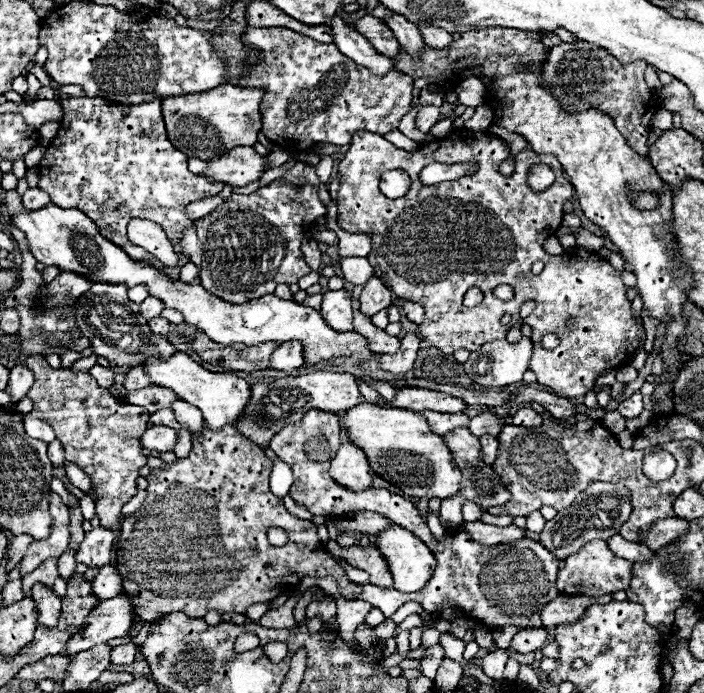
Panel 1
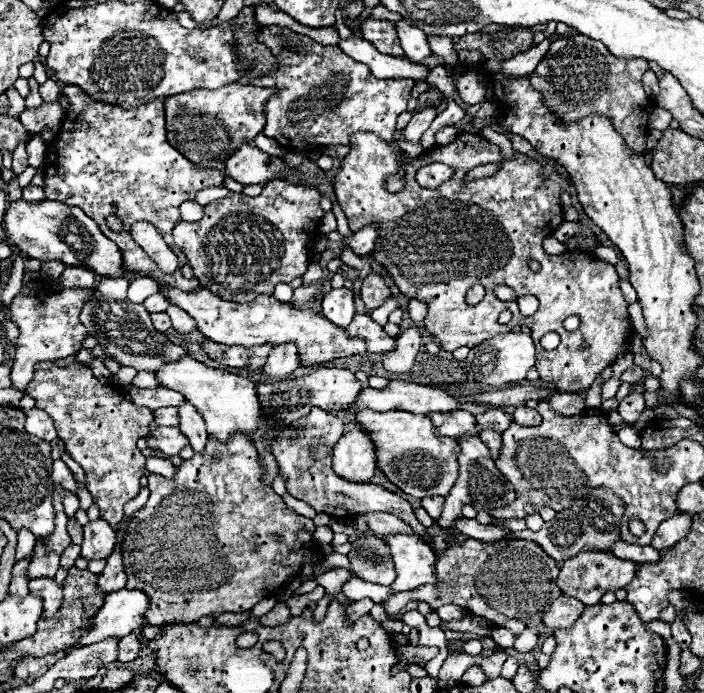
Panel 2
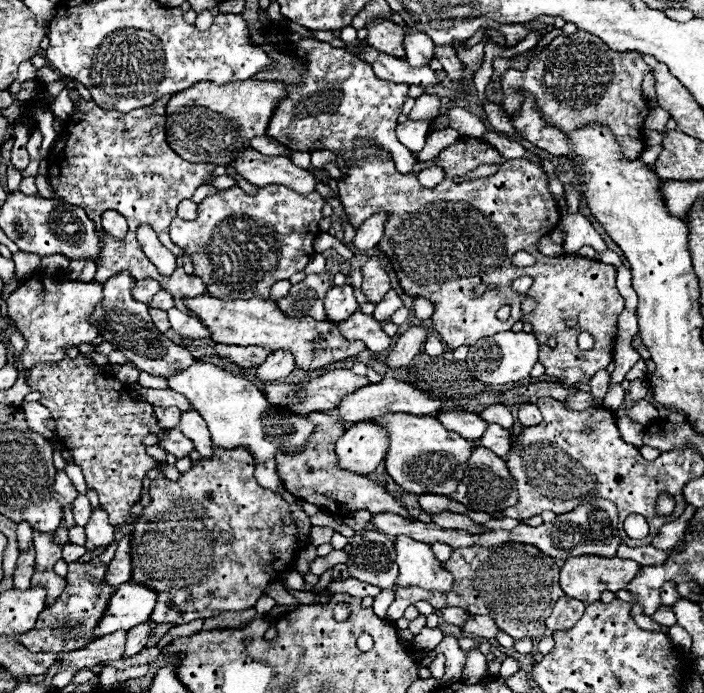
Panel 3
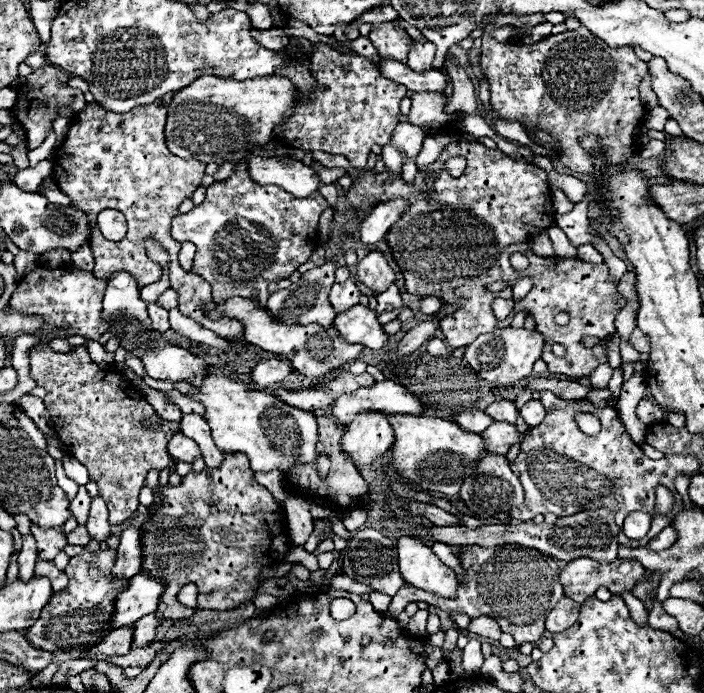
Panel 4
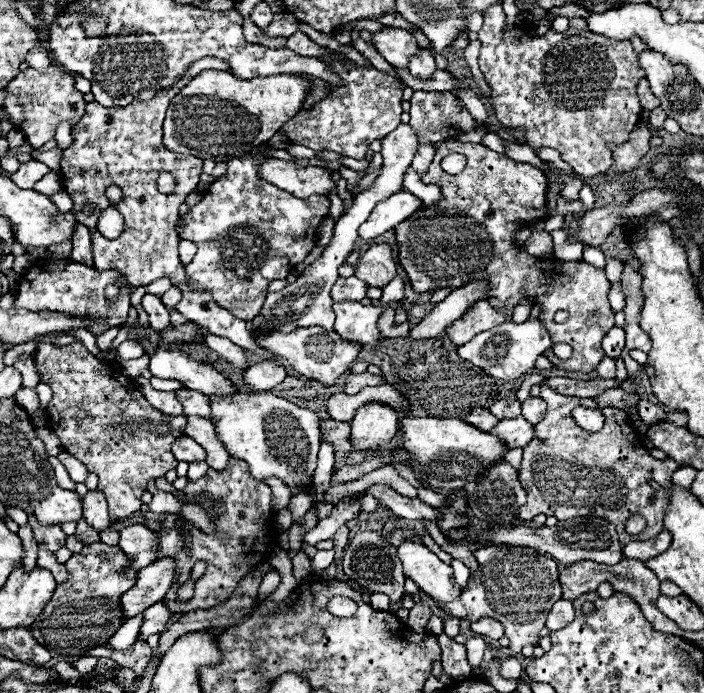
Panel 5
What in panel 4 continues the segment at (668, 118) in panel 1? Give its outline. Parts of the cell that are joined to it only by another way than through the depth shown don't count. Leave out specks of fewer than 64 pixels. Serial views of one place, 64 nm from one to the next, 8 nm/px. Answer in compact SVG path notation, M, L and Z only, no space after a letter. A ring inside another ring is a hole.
M656 106L656 108L652 108L652 110L648 112L648 116L644 118L642 124L644 124L648 130L664 130L664 124L666 124L668 118L670 118L668 112L666 112L664 108Z

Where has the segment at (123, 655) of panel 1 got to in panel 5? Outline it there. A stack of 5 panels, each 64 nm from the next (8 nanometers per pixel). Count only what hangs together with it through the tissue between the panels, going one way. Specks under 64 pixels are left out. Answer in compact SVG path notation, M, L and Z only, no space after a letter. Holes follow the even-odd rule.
M164 602L154 604L154 608L148 608L148 612L144 612L144 618L142 618L138 640L148 640L148 636L152 636L152 634L164 632L170 616L172 614L166 610Z

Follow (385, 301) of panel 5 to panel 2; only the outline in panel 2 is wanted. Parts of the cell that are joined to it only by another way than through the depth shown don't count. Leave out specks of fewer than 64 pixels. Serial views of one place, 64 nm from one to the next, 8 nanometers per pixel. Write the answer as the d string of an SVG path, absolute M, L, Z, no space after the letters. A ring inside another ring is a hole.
M390 298L388 302L384 302L384 306L380 306L376 312L372 312L370 316L380 324L380 326L384 326L386 322L388 322L388 316L390 316L390 312L392 310L396 310L400 304L396 302L396 298Z

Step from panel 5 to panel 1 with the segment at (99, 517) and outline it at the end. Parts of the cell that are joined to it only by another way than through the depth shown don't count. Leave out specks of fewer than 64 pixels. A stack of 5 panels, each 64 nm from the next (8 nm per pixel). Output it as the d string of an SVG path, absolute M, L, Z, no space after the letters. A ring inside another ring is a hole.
M92 528L86 532L86 538L82 540L76 562L86 564L88 568L104 568L112 560L112 544L114 544L114 532L108 528Z

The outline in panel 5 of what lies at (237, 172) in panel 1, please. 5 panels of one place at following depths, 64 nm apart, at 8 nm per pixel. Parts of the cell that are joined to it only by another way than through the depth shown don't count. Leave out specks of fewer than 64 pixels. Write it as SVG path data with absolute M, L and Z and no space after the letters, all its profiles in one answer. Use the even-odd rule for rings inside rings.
M270 158L258 168L258 176L270 184L294 194L296 198L308 198L312 194L326 194L334 188L334 180L328 170L316 166L302 166L296 162L286 162Z

